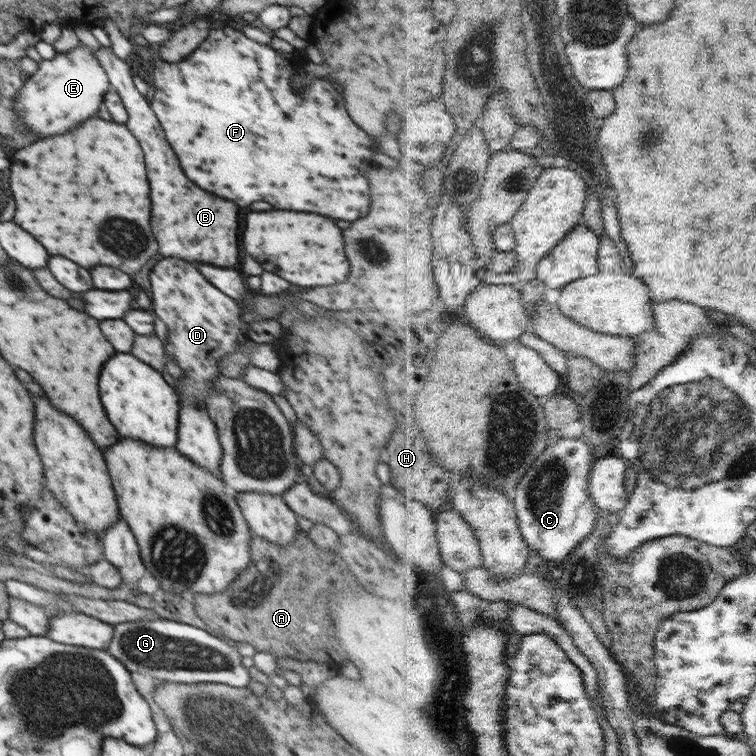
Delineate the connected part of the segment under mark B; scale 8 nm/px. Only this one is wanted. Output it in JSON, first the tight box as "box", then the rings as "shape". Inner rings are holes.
{"box":[92,48,238,268],"shape":[[[111,48],[92,51],[102,70],[108,75],[112,89],[118,92],[128,113],[128,128],[138,138],[144,158],[146,174],[150,182],[152,198],[152,232],[158,238],[158,253],[165,257],[178,256],[186,262],[205,262],[220,268],[232,268],[238,264],[238,206],[226,202],[210,192],[200,190],[180,170],[178,158],[172,152],[164,136],[158,117],[151,108],[149,97],[144,97],[132,82],[131,67],[120,60]]]}

